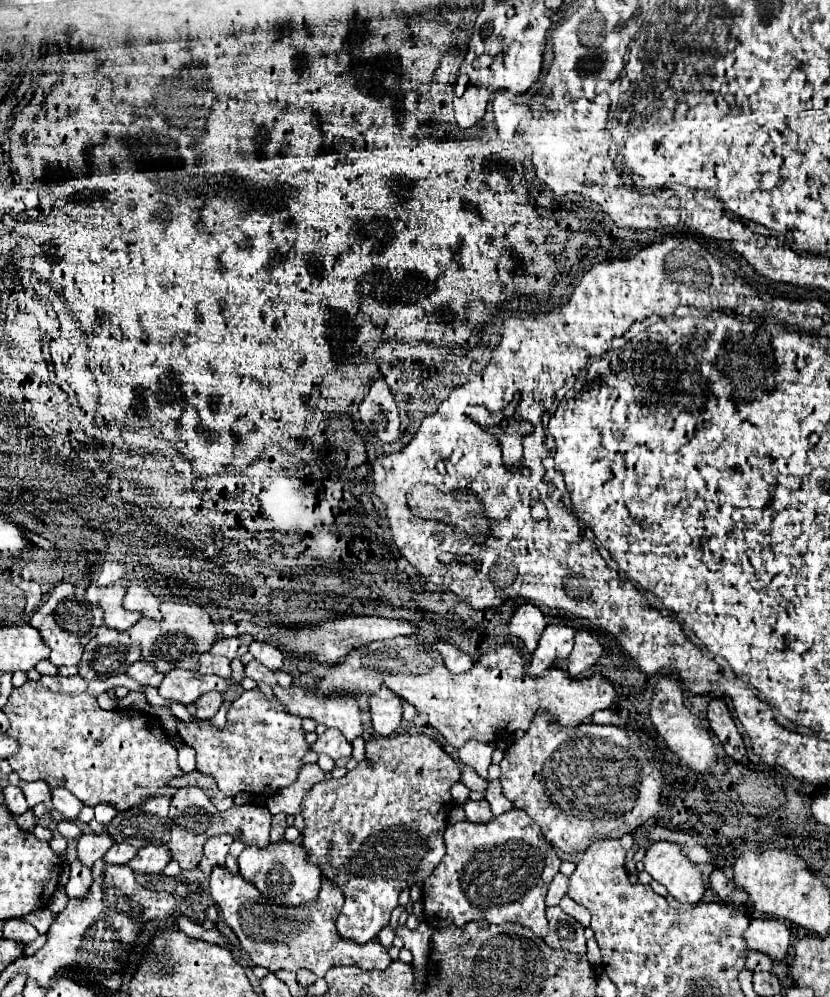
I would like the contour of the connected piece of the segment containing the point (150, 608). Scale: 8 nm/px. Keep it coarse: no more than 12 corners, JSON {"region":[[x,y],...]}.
{"region":[[129,586],[123,608],[159,620],[159,600],[143,586]]}

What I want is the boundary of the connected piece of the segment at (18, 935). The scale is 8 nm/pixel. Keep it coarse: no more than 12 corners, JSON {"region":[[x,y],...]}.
{"region":[[7,920],[3,936],[31,944],[39,932],[29,922]]}

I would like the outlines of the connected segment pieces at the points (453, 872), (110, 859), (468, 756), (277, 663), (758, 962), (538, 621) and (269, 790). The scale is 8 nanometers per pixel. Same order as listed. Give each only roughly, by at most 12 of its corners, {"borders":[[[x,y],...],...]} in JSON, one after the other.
{"borders":[[[523,810],[445,830],[431,926],[547,934],[561,860]],[[123,842],[103,856],[107,864],[127,864],[137,850]],[[469,740],[459,750],[459,762],[487,778],[493,744]],[[253,642],[249,652],[271,670],[283,666],[283,652],[269,642]],[[749,952],[745,966],[751,972],[771,970],[765,954]],[[517,606],[508,626],[525,650],[537,648],[545,616]],[[259,690],[223,730],[179,722],[197,770],[225,796],[293,784],[309,750],[301,718]]]}

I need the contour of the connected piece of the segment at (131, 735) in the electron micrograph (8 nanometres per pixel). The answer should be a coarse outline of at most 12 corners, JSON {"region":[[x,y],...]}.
{"region":[[25,682],[27,782],[123,812],[183,776],[161,724]]}

